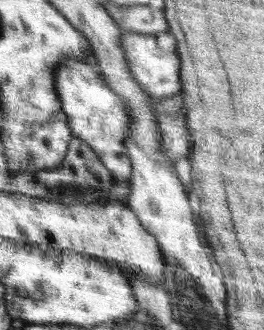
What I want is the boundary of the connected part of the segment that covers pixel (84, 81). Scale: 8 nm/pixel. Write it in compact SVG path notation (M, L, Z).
M79 59L67 60L57 72L57 93L62 110L70 120L73 138L82 139L102 158L103 164L117 181L131 178L131 161L125 153L125 140L131 128L131 112L121 94L115 94L100 77L96 68Z

